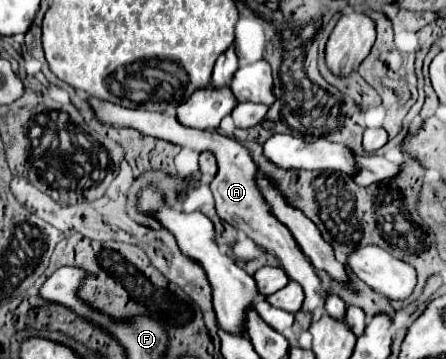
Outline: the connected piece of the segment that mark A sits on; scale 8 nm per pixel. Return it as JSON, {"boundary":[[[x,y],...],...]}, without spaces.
{"boundary":[[[89,98],[89,104],[95,108],[97,116],[101,122],[107,122],[111,126],[131,126],[139,132],[145,132],[153,138],[163,138],[167,142],[191,148],[191,150],[211,150],[217,158],[219,164],[219,172],[215,176],[215,180],[211,182],[211,192],[215,196],[215,204],[217,204],[217,214],[233,224],[237,230],[245,232],[247,238],[251,238],[255,244],[263,246],[265,250],[273,252],[279,260],[283,270],[287,272],[287,276],[295,282],[299,282],[303,286],[305,292],[305,302],[303,302],[303,312],[309,312],[315,318],[319,318],[321,314],[325,314],[325,300],[331,294],[331,290],[323,288],[323,282],[317,274],[317,270],[311,266],[311,260],[301,252],[301,248],[297,246],[295,238],[291,236],[289,228],[285,228],[273,214],[271,206],[267,204],[267,200],[261,194],[261,188],[257,184],[257,164],[253,162],[253,158],[249,156],[249,152],[235,140],[235,138],[227,138],[215,130],[193,130],[193,128],[185,128],[177,122],[177,118],[159,114],[159,112],[147,112],[147,110],[131,110],[131,108],[123,108],[123,106],[115,106],[111,102],[103,102],[99,104],[97,98]]]}

